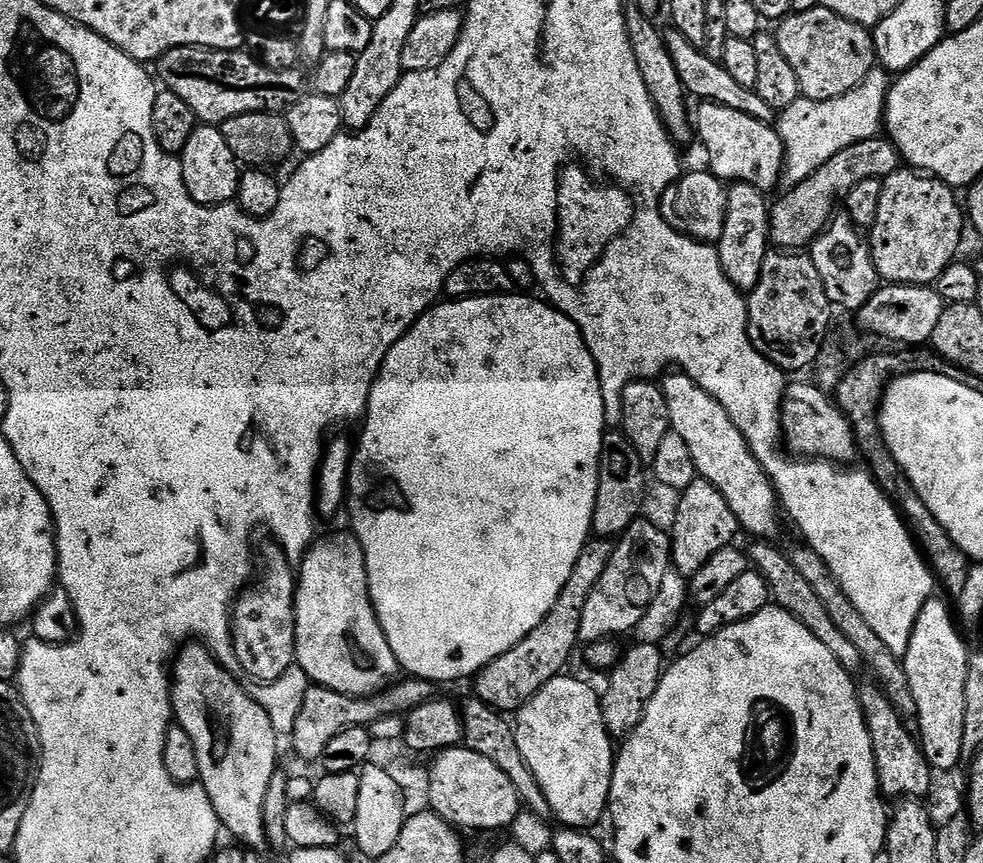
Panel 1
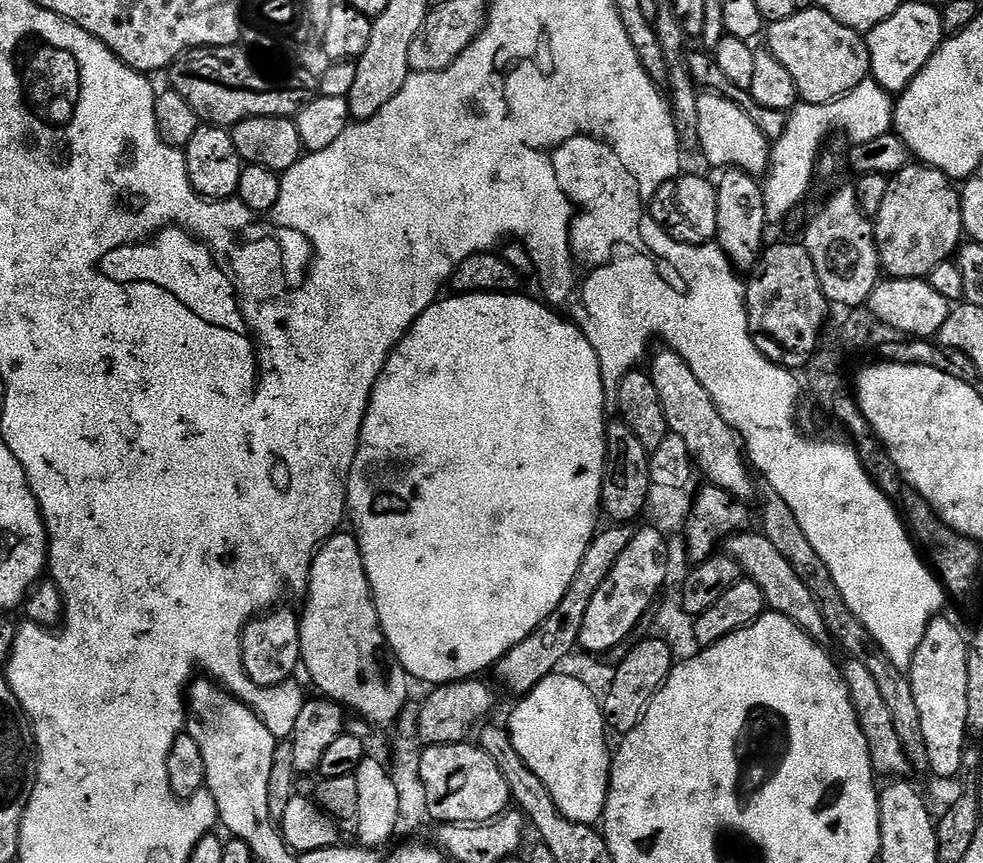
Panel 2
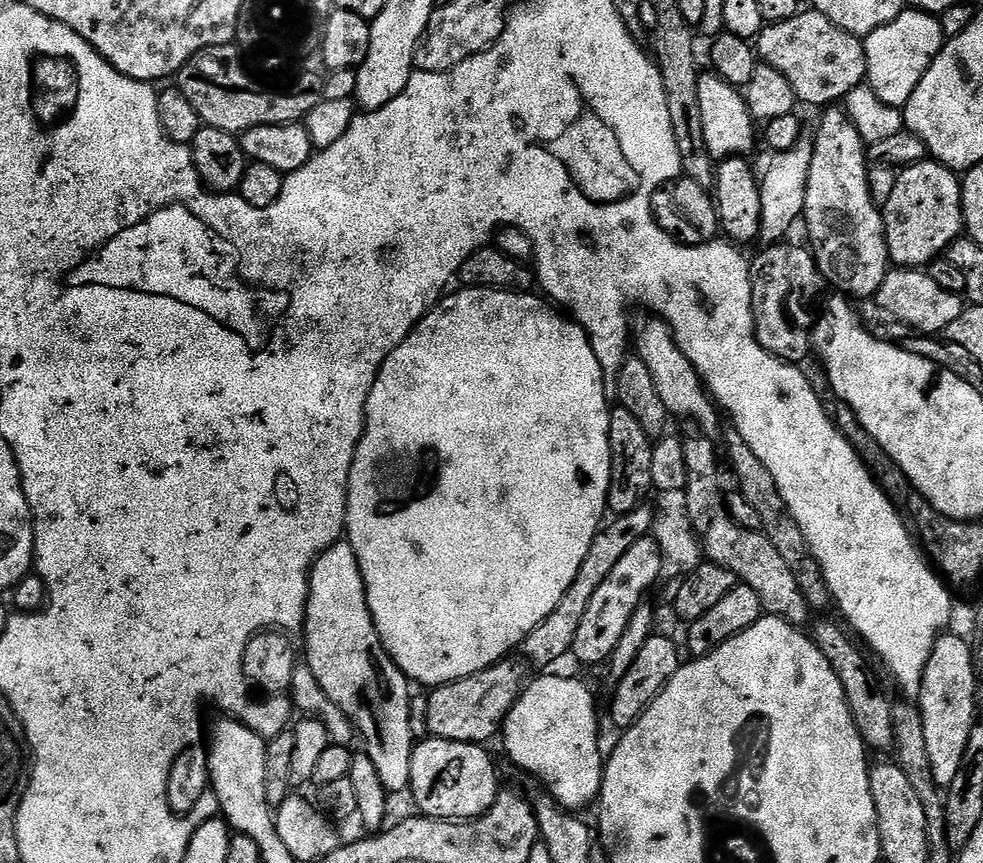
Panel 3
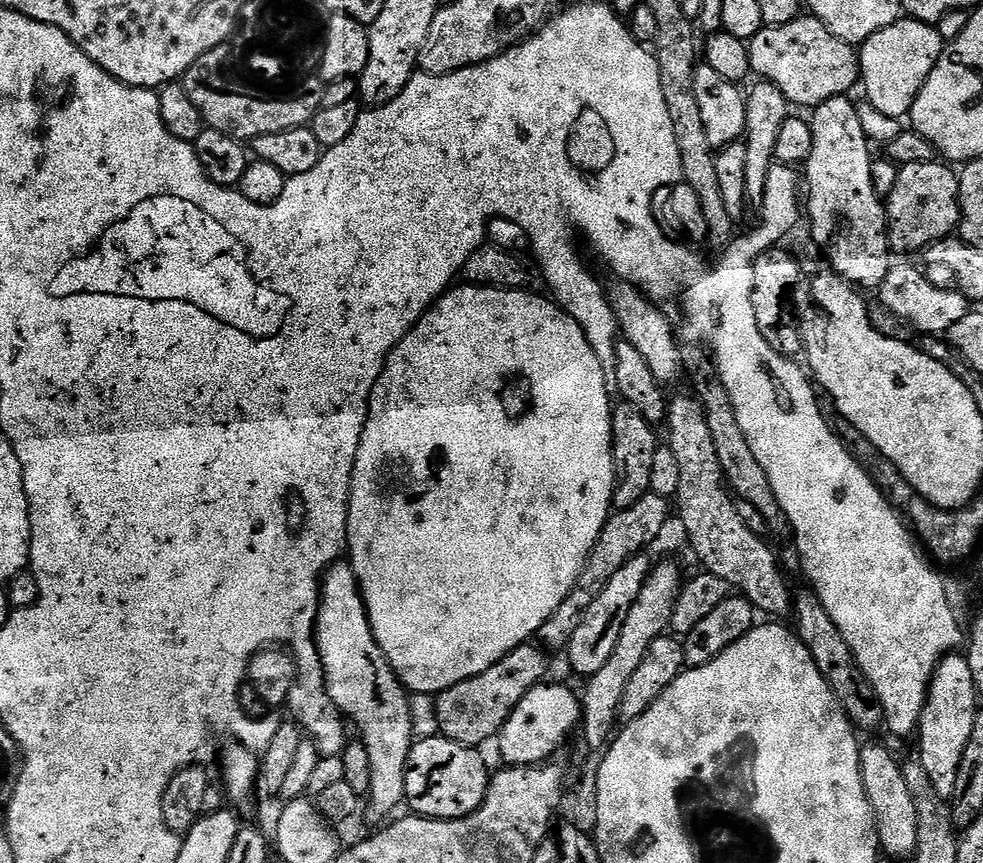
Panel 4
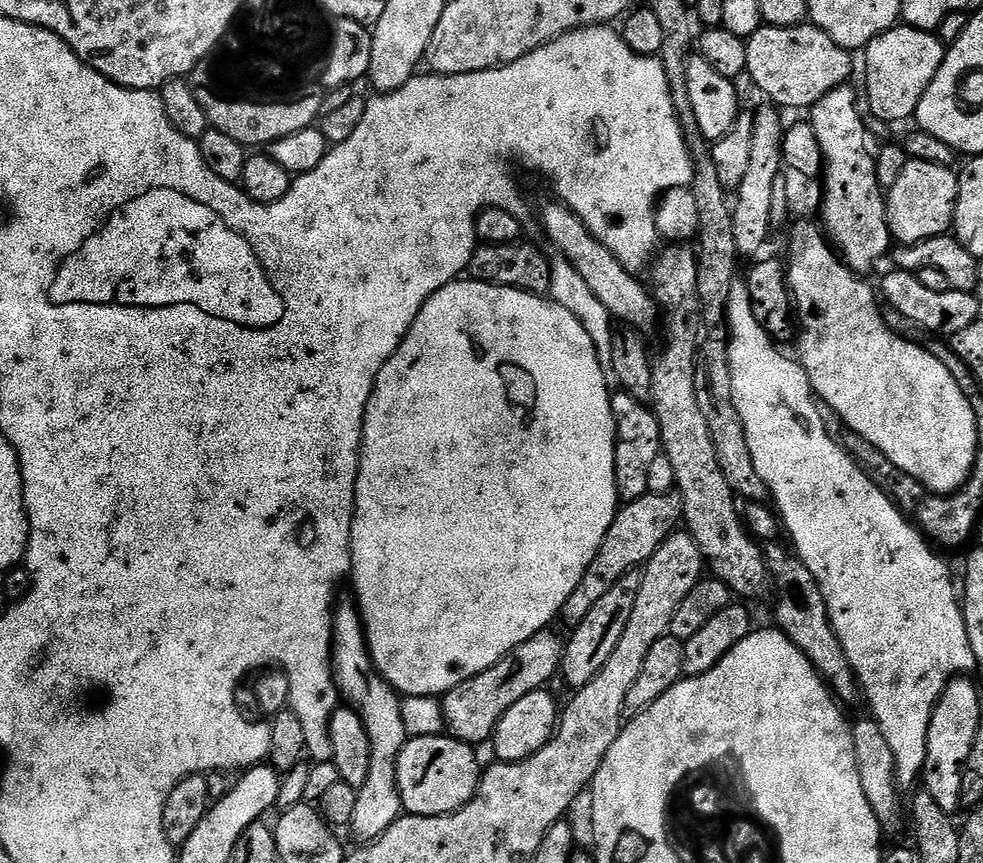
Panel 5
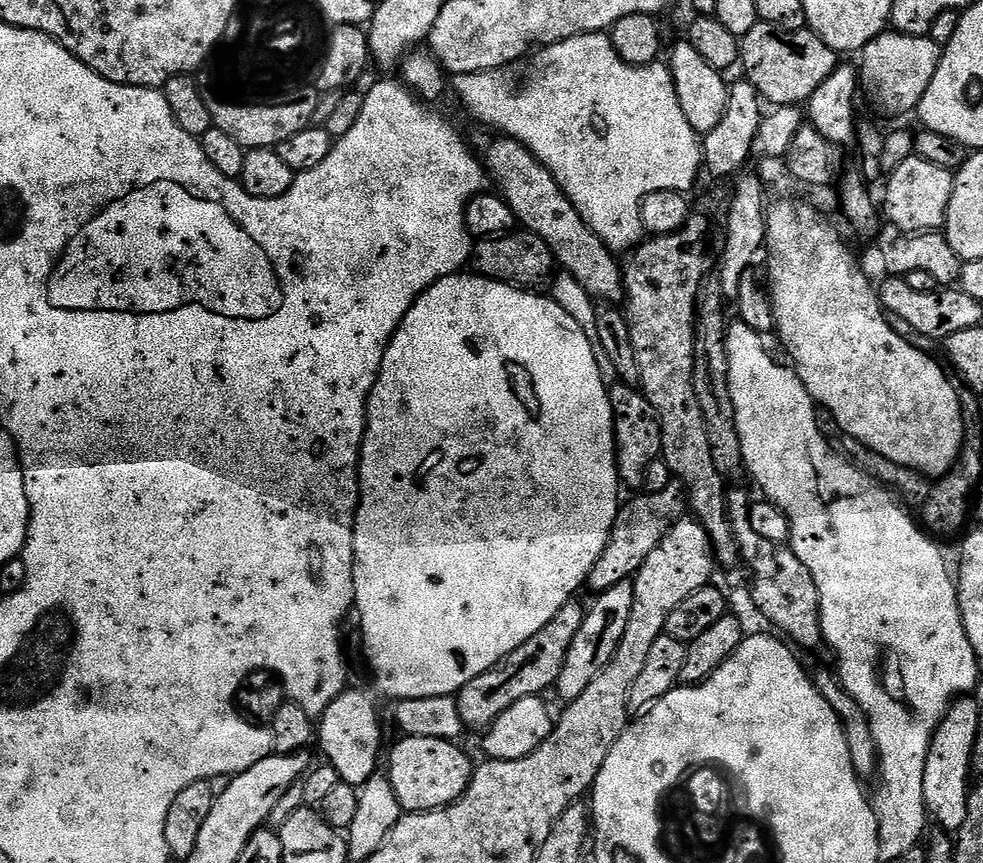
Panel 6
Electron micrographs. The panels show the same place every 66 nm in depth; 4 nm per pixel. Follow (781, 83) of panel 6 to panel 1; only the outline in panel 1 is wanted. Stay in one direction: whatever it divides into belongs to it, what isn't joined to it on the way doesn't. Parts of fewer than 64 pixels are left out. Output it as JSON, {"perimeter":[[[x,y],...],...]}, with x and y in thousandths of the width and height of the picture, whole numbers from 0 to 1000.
{"perimeter":[[[836,8],[825,9],[819,14],[806,14],[792,24],[787,41],[791,56],[804,72],[808,86],[812,86],[812,100],[815,111],[825,116],[843,116],[852,114],[881,90],[893,71],[888,38],[857,16]]]}

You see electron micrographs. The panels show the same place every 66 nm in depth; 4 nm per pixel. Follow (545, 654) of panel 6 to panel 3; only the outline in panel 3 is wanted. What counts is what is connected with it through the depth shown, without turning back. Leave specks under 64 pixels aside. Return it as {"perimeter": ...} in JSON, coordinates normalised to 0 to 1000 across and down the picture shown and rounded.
{"perimeter":[[[514,762],[486,781],[478,781],[469,788],[440,796],[433,806],[435,848],[445,857],[495,863],[495,857],[512,845],[513,834],[529,810],[529,803],[535,793],[534,771],[528,764],[521,764],[525,762]]]}

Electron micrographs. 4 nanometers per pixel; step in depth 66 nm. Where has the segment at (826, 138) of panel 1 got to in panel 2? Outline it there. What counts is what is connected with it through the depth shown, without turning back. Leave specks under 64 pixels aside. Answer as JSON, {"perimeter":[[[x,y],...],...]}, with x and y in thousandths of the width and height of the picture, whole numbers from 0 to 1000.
{"perimeter":[[[888,90],[873,95],[865,109],[839,121],[811,119],[802,130],[800,152],[796,160],[785,167],[785,187],[781,190],[779,207],[776,210],[782,256],[800,254],[821,229],[826,207],[832,203],[832,191],[839,175],[838,166],[849,153],[859,153],[864,168],[886,165],[888,160],[897,160],[897,155],[908,152],[907,138],[910,131],[908,108],[902,107]]]}

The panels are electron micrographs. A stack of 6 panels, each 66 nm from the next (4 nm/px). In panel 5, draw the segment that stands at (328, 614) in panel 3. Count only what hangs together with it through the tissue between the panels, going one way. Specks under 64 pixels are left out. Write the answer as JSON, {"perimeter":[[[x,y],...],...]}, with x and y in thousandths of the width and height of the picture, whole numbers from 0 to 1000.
{"perimeter":[[[361,699],[350,700],[341,706],[338,715],[338,780],[342,782],[342,796],[351,812],[358,815],[358,820],[367,830],[368,842],[376,855],[376,897],[372,897],[372,906],[362,914],[364,929],[360,934],[360,948],[356,956],[356,963],[363,969],[363,975],[377,976],[397,962],[397,957],[409,944],[407,918],[403,914],[403,893],[405,892],[405,874],[417,856],[417,847],[411,840],[413,834],[413,820],[407,817],[408,803],[397,795],[397,790],[391,788],[391,782],[383,774],[378,759],[374,756],[374,739],[370,736],[370,721],[366,706]]]}

